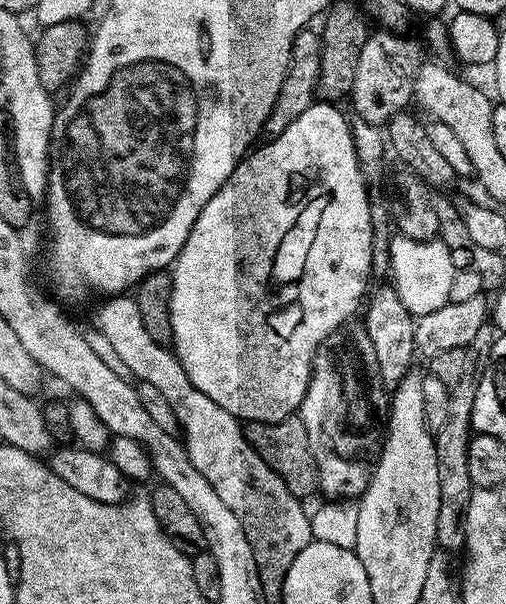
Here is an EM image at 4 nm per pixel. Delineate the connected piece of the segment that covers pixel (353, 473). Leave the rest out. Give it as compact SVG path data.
M325 362L322 366L321 376L307 386L306 395L302 398L302 404L299 409L299 417L305 424L306 434L309 436L310 451L313 453L318 470L318 491L326 499L350 499L357 500L360 495L367 490L371 482L372 467L363 461L363 458L347 457L346 455L335 452L334 438L335 434L329 429L327 431L327 409L331 404L344 395L337 382L337 366L333 362Z

